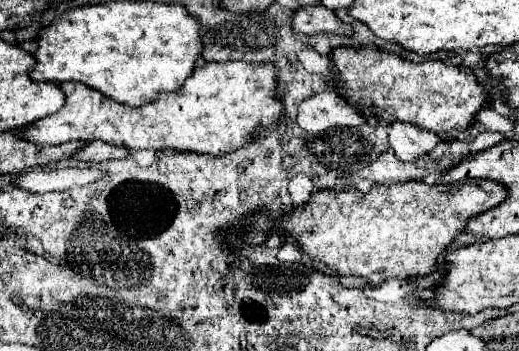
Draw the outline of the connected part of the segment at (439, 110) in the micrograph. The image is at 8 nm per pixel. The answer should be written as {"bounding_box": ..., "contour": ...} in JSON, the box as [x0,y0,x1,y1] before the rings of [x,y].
{"bounding_box":[332,45,490,141],"contour":[[[374,45],[342,47],[332,53],[332,65],[338,69],[340,95],[348,99],[360,115],[376,115],[380,121],[402,121],[434,131],[444,141],[456,139],[466,131],[480,109],[490,101],[484,85],[478,83],[472,69],[448,65],[446,61],[414,63]]]}

